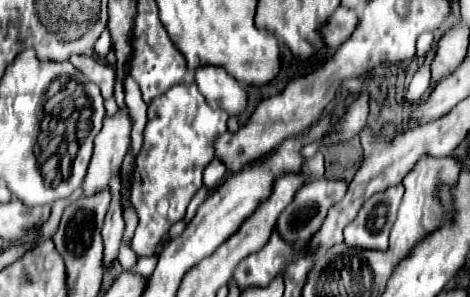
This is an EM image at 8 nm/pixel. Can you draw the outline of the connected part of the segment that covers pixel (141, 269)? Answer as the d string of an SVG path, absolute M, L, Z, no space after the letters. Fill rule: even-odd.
M138 257L136 265L134 265L132 269L128 269L128 271L132 271L132 273L140 273L140 277L148 277L148 275L154 271L156 261L158 261L156 257Z

